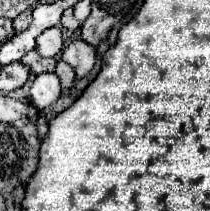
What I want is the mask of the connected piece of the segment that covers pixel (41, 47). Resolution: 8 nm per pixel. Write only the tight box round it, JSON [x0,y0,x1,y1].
[36,26,64,56]

